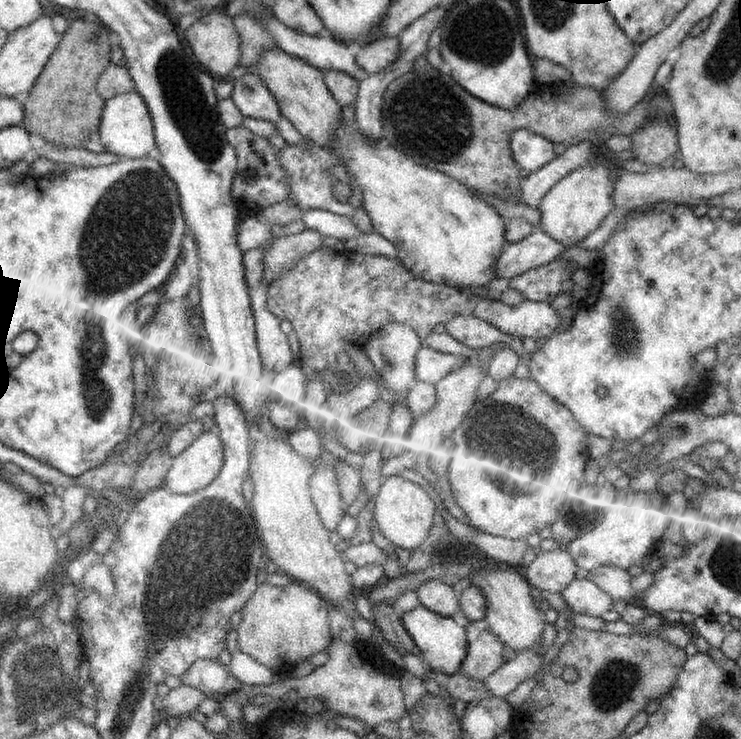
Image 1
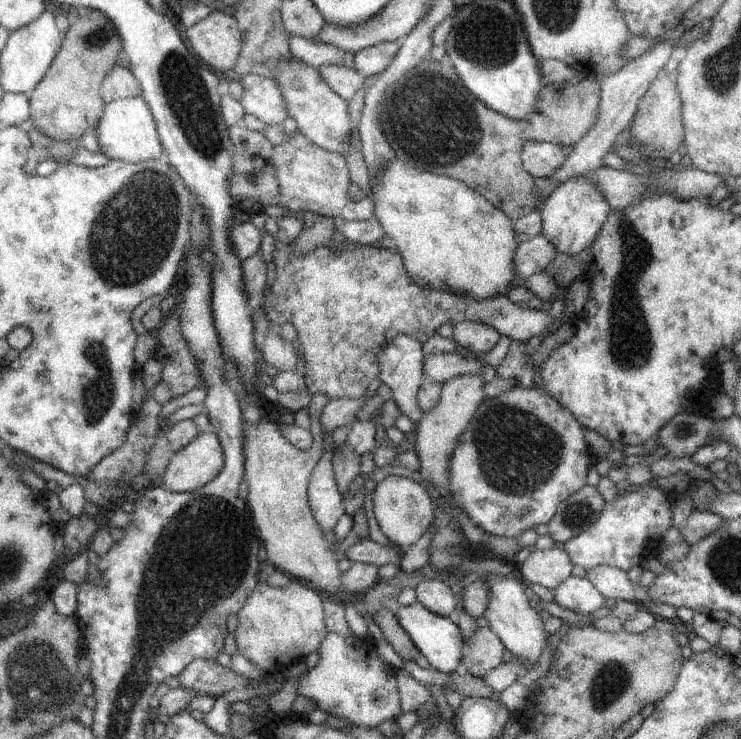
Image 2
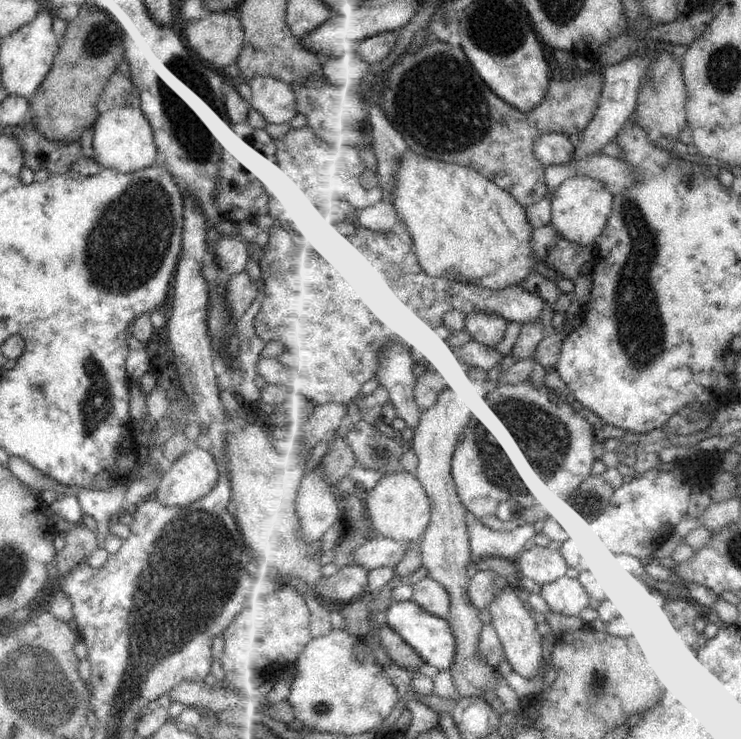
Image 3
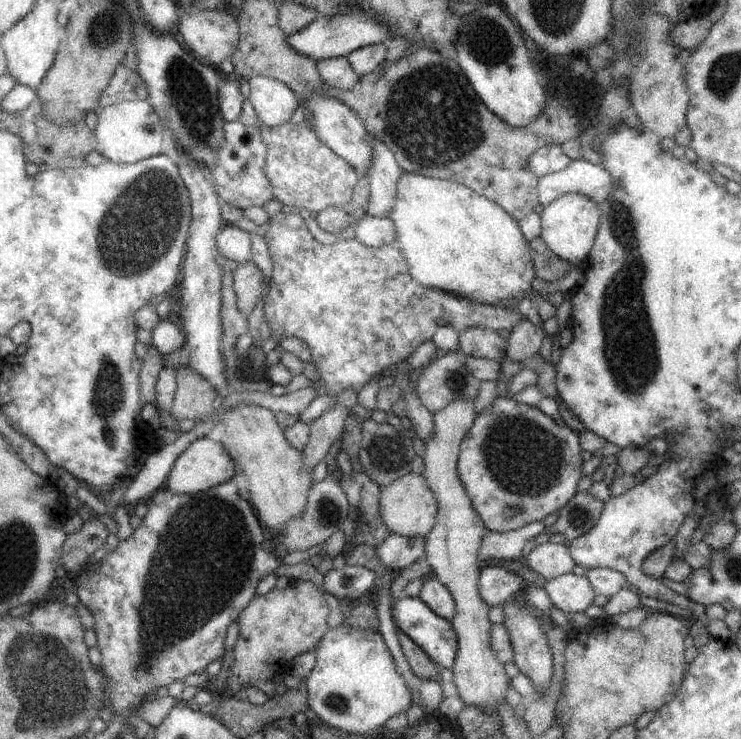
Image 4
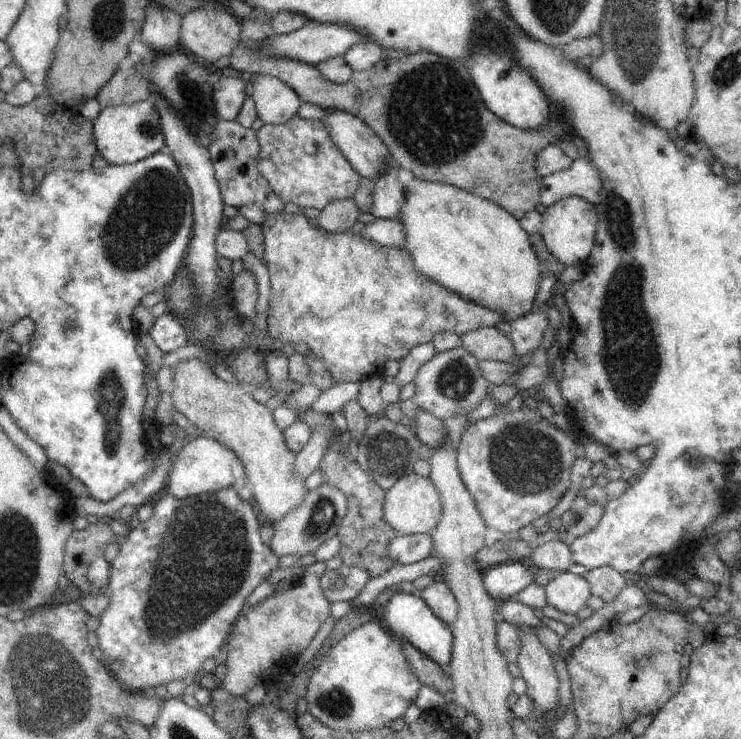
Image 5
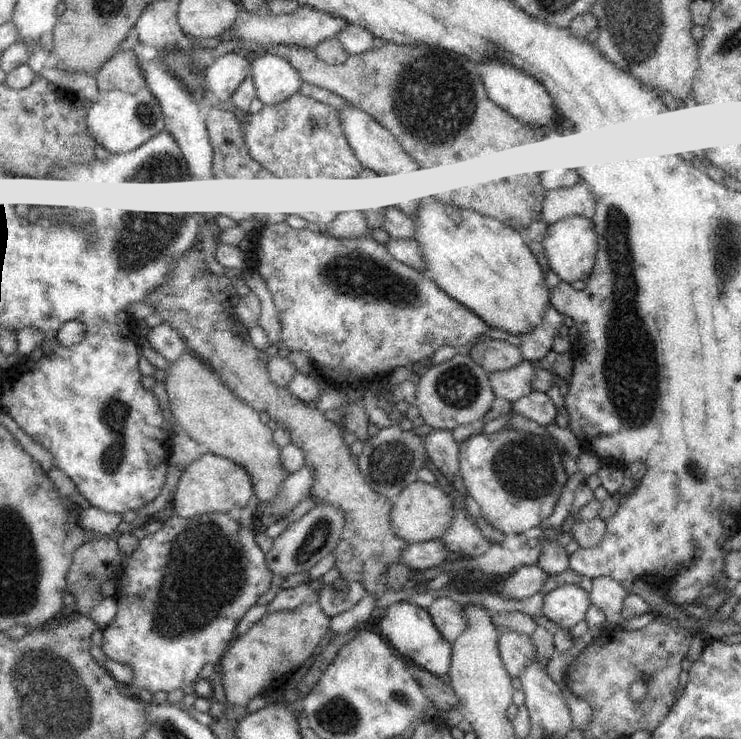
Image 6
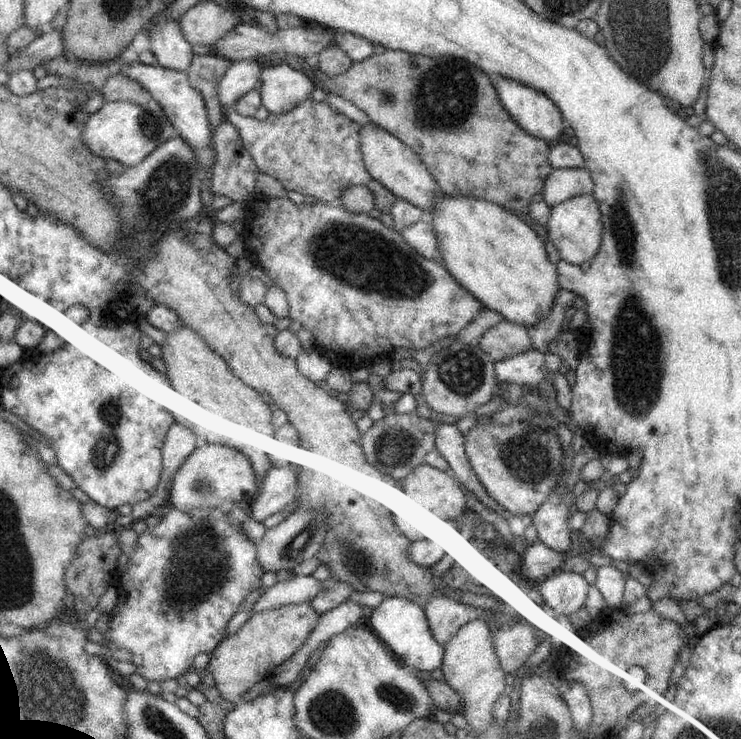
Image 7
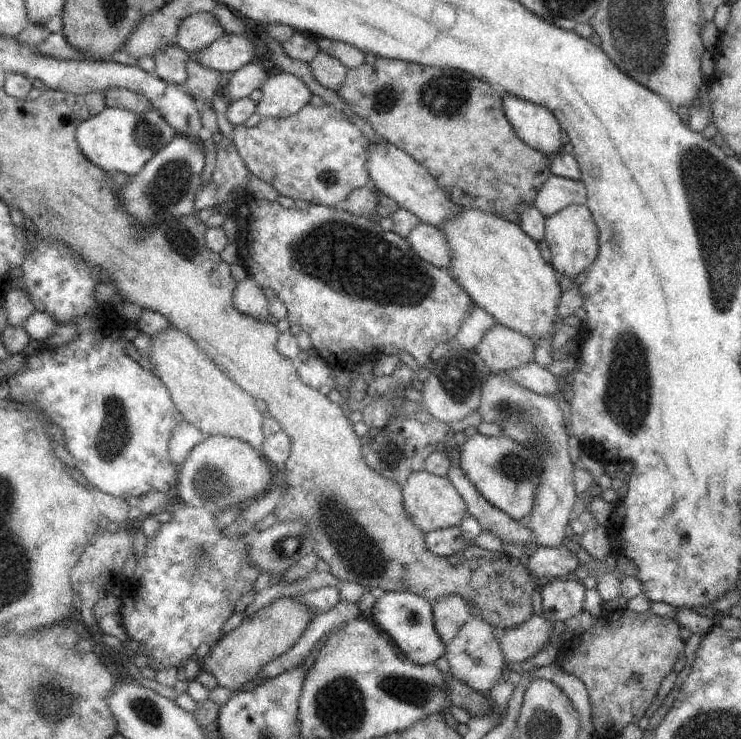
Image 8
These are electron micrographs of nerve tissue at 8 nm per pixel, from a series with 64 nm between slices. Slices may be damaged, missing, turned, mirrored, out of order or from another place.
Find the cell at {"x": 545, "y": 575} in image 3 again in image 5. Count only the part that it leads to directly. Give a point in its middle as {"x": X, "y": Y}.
{"x": 554, "y": 556}

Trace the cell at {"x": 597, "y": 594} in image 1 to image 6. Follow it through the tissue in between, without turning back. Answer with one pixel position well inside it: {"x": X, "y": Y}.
{"x": 566, "y": 606}

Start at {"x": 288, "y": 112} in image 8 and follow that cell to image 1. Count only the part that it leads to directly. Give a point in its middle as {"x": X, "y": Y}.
{"x": 250, "y": 92}

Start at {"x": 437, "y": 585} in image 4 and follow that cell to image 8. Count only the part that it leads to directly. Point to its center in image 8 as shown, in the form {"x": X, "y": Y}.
{"x": 450, "y": 613}

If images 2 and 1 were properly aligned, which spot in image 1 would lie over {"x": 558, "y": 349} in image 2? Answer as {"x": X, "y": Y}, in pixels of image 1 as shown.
{"x": 554, "y": 347}

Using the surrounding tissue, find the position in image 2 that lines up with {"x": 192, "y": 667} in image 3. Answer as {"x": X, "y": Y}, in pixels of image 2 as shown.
{"x": 205, "y": 651}

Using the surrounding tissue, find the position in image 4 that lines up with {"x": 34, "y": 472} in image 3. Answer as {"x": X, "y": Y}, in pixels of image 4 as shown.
{"x": 40, "y": 462}

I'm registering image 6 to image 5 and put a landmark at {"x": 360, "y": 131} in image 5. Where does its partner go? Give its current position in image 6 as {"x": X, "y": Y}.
{"x": 359, "y": 117}

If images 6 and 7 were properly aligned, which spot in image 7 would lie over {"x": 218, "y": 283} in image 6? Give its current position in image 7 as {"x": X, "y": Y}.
{"x": 221, "y": 263}

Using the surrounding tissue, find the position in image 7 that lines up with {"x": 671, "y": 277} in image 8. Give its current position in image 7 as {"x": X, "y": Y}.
{"x": 679, "y": 265}

